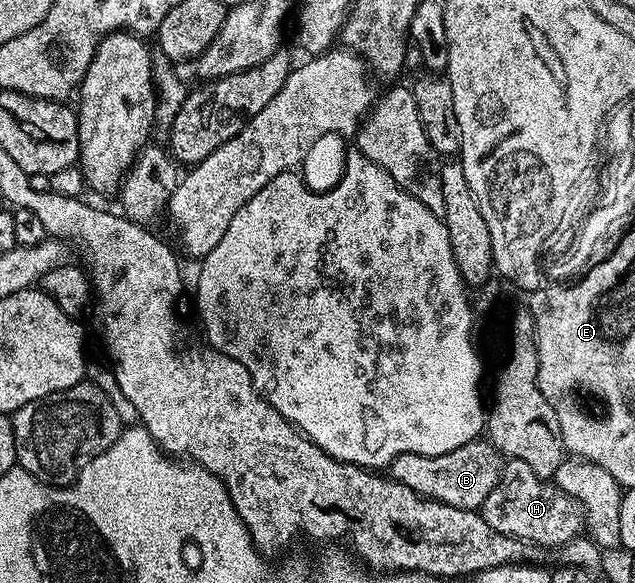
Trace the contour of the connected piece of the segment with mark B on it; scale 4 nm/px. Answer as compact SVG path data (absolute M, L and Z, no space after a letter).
M479 437L473 443L460 445L460 449L452 449L452 453L400 453L400 457L390 462L388 475L400 485L408 485L408 489L412 489L417 495L423 495L425 499L456 505L456 509L478 511L484 505L484 497L492 493L503 462L503 456L494 444Z

